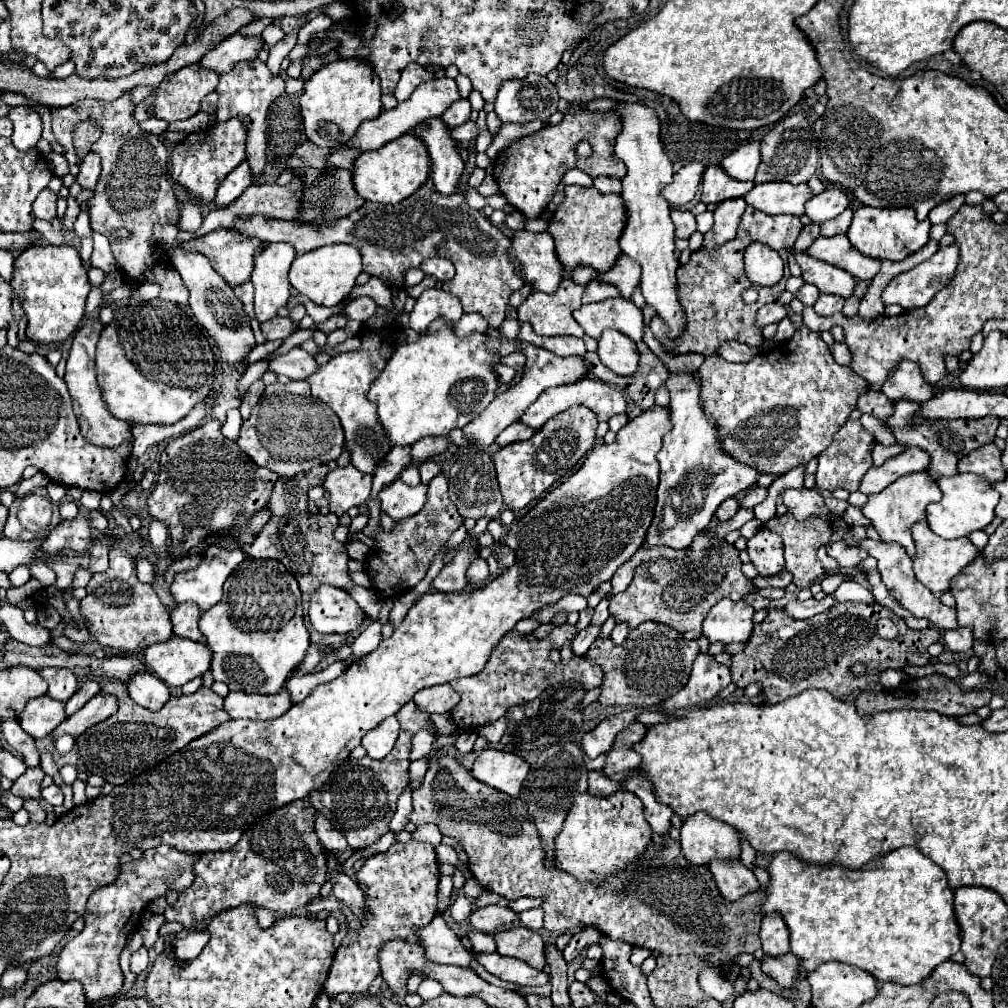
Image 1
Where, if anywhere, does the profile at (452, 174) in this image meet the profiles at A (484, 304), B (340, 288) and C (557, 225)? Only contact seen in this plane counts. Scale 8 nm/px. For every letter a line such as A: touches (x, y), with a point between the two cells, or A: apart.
A: touches (440, 191)
B: apart
C: apart

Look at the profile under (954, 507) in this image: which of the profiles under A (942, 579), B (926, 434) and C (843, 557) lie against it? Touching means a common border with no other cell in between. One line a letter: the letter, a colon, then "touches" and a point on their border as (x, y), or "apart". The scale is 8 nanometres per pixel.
A: touches (940, 535)
B: touches (946, 475)
C: apart

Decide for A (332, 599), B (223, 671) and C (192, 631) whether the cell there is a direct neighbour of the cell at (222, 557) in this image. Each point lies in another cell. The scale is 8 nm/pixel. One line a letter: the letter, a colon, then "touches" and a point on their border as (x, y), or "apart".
A: apart
B: touches (222, 586)
C: touches (192, 602)

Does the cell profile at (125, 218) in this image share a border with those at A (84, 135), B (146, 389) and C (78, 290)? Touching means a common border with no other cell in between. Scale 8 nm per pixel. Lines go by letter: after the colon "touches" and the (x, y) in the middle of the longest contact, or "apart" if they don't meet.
A: touches (92, 143)
B: touches (170, 301)
C: apart

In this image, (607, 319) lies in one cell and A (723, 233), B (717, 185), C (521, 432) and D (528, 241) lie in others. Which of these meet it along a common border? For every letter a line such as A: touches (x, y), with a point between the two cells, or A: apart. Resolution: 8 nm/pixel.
A: apart
B: apart
C: apart
D: apart

